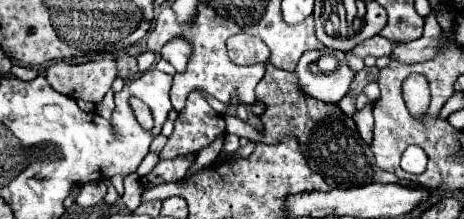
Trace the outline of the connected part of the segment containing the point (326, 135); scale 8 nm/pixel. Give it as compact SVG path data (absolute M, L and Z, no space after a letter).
M274 65L266 67L266 75L256 87L256 101L264 105L260 121L264 125L262 138L253 138L256 142L276 144L286 137L296 137L312 171L318 171L328 187L358 187L366 183L402 183L420 187L414 181L400 179L394 173L386 173L376 167L370 145L360 137L352 117L340 111L338 103L322 103L308 95L302 95L296 73L288 73Z

